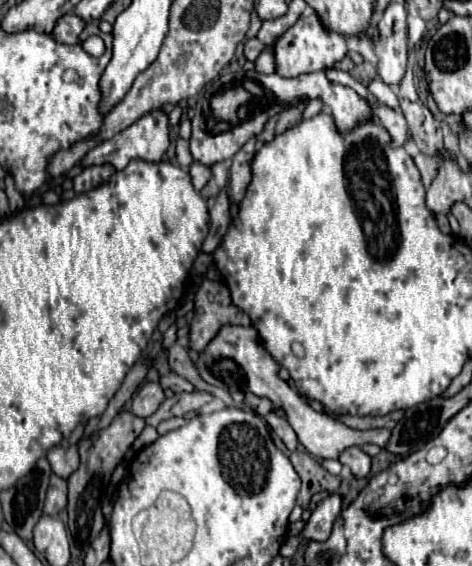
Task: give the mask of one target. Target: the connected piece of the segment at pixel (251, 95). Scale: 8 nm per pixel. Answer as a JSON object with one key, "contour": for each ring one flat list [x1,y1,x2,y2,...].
{"contour":[[245,71,221,75,217,81,211,83,209,91,205,91,203,97,197,101,195,115,191,119,191,155,195,157,195,161,207,167,217,161,231,159,251,137,259,135,265,129,265,123,273,115,279,115,281,111,297,103,309,103,313,99,323,101,323,105,333,115,339,133,347,133,347,129,353,129,361,121,375,121,377,125,383,125,383,129,387,129,387,133,391,135,391,145,395,147,405,145,411,137,405,117,401,113,395,113,393,109,381,103,369,103,365,97,359,97,351,87,343,87,339,83,329,81,323,71,303,73,293,79,285,79,277,73,263,75,257,71]]}

